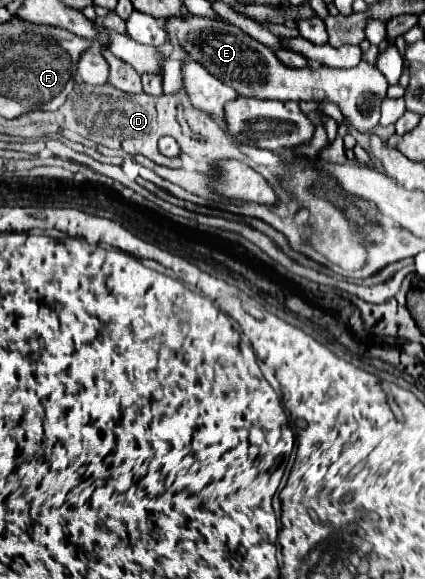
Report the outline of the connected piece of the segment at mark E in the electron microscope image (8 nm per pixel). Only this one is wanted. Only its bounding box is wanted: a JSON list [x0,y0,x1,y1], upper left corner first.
[164,16,388,132]

